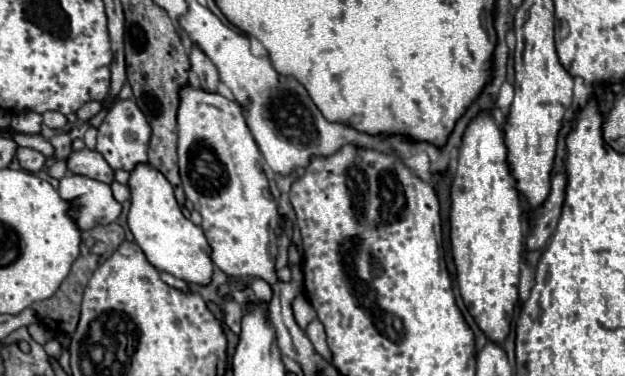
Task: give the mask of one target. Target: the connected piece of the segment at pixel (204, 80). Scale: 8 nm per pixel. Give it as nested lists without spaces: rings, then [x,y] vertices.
[[[197,44],[191,46],[189,60],[191,60],[191,68],[193,68],[193,72],[195,72],[197,78],[199,78],[201,88],[215,92],[215,90],[217,90],[217,82],[219,82],[217,68],[215,68],[215,64],[203,54],[203,50],[199,50]]]

